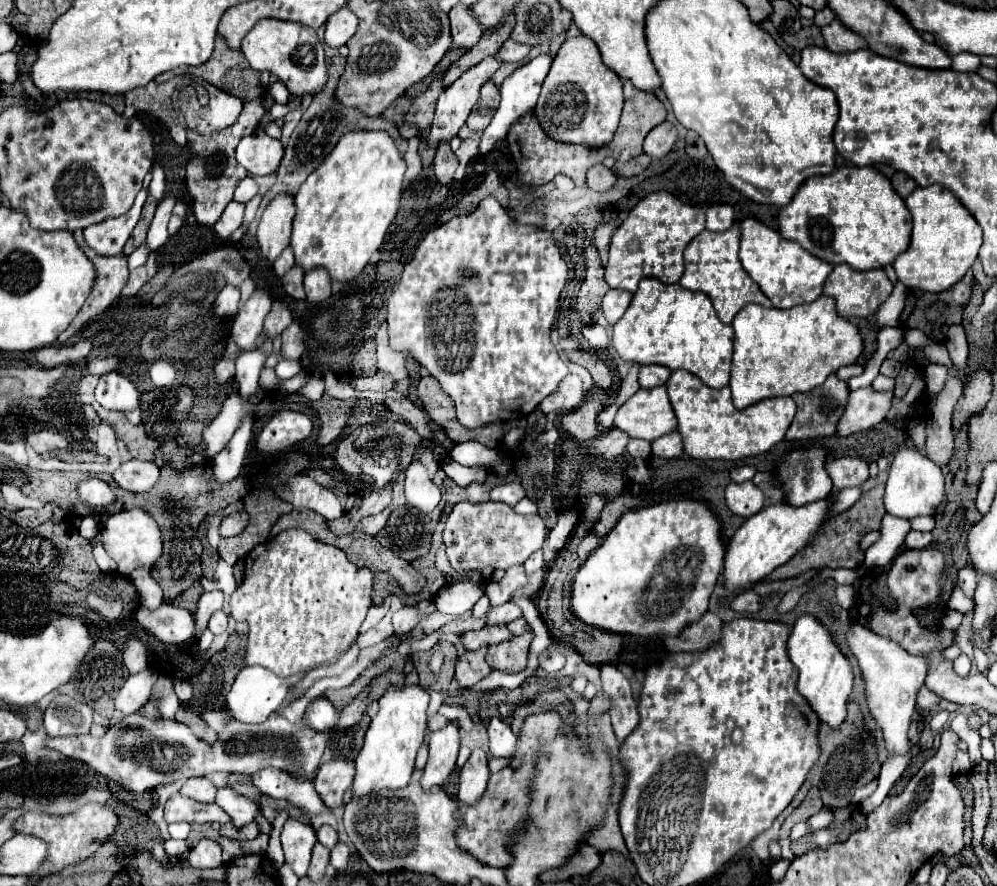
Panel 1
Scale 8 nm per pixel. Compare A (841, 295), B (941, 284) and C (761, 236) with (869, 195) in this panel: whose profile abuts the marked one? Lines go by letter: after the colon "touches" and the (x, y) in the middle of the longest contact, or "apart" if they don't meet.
A: touches (857, 269)
B: touches (910, 231)
C: touches (805, 248)

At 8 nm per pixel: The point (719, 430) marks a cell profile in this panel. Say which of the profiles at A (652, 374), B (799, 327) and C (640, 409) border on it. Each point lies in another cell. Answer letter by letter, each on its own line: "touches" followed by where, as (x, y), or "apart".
A: touches (668, 377)
B: touches (755, 402)
C: touches (672, 407)

